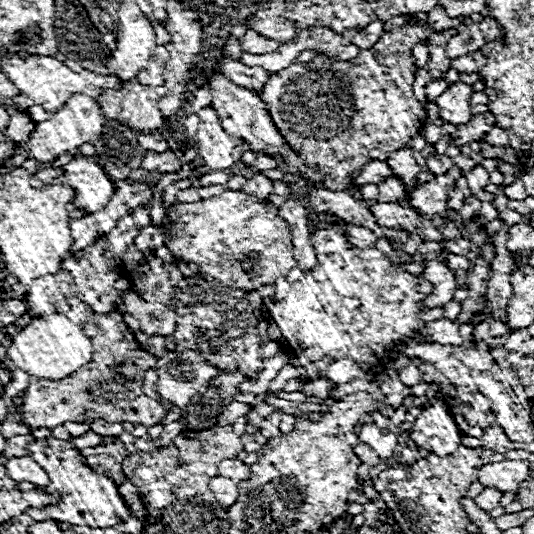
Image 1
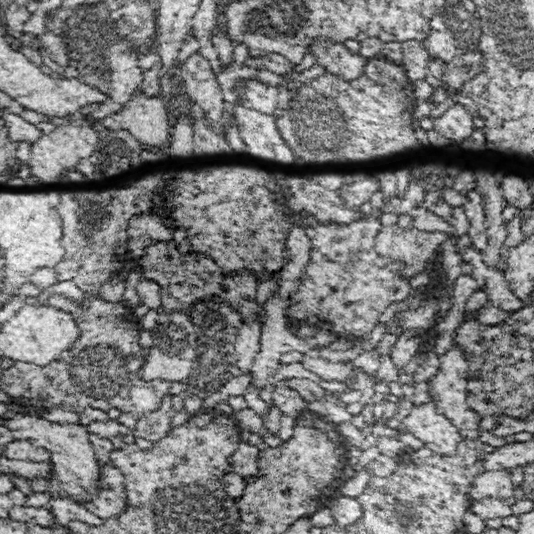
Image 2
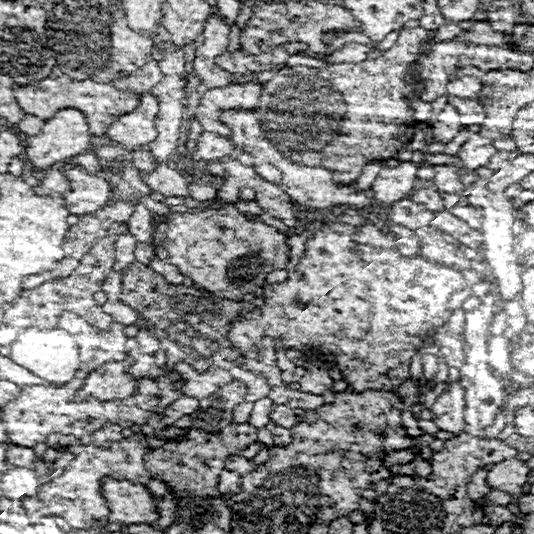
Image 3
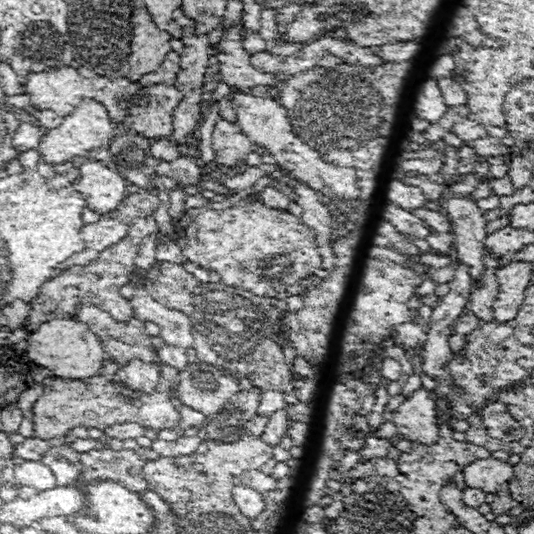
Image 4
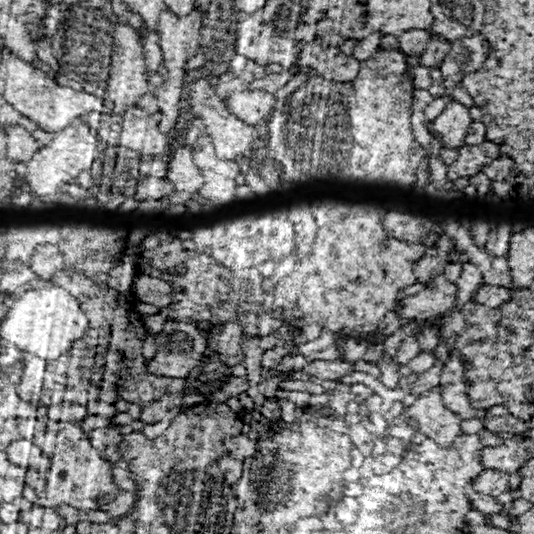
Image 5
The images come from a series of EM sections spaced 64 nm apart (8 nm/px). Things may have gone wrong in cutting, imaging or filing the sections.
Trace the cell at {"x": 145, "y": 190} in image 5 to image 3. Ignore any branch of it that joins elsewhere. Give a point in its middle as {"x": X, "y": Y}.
{"x": 166, "y": 181}

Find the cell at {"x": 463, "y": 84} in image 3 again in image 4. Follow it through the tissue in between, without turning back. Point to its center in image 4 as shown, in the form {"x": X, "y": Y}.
{"x": 444, "y": 66}

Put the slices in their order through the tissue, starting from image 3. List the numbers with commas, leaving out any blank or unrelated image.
3, 4, 1, 5, 2

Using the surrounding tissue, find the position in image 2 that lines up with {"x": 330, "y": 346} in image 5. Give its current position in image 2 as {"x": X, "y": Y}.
{"x": 329, "y": 346}

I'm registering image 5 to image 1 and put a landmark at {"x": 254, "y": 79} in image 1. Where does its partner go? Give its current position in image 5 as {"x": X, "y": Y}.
{"x": 253, "y": 107}

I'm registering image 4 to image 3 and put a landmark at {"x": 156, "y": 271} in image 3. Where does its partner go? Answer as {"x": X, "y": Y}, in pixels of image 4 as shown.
{"x": 182, "y": 267}

